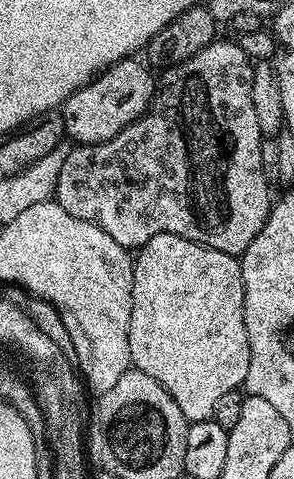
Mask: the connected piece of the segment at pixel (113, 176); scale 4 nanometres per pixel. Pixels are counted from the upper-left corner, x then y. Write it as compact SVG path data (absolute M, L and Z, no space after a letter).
M221 38L207 44L204 50L192 54L192 58L181 60L174 68L165 69L157 81L153 100L150 101L149 108L140 119L132 121L124 130L120 130L120 134L116 134L108 142L79 144L72 148L68 158L64 161L64 166L61 167L59 181L56 182L54 196L58 204L64 206L64 210L68 210L68 214L72 214L72 218L80 218L100 226L100 230L104 230L104 234L112 234L112 238L116 238L116 242L120 242L120 246L131 250L144 247L149 240L156 238L156 234L176 234L180 238L188 238L192 242L203 244L212 250L220 250L229 256L241 257L242 252L248 250L252 238L256 238L256 234L260 234L260 230L270 216L272 207L272 195L270 196L272 184L266 180L264 165L261 162L264 134L260 130L260 122L256 122L256 109L252 106L253 73L254 64L250 56L244 54L244 50L235 42L228 44Z

